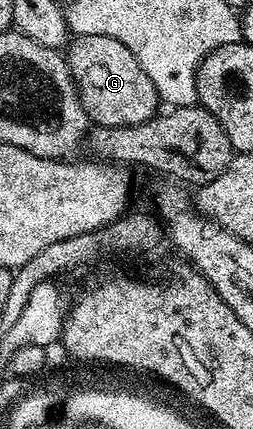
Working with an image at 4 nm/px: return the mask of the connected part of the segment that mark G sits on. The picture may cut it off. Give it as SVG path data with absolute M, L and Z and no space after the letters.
M75 36L70 39L65 50L67 67L71 70L71 79L75 82L75 91L79 93L81 104L85 108L88 119L97 126L132 126L155 117L160 109L159 93L153 88L153 80L145 76L145 68L137 64L137 56L121 44L121 40L113 40L113 36Z

